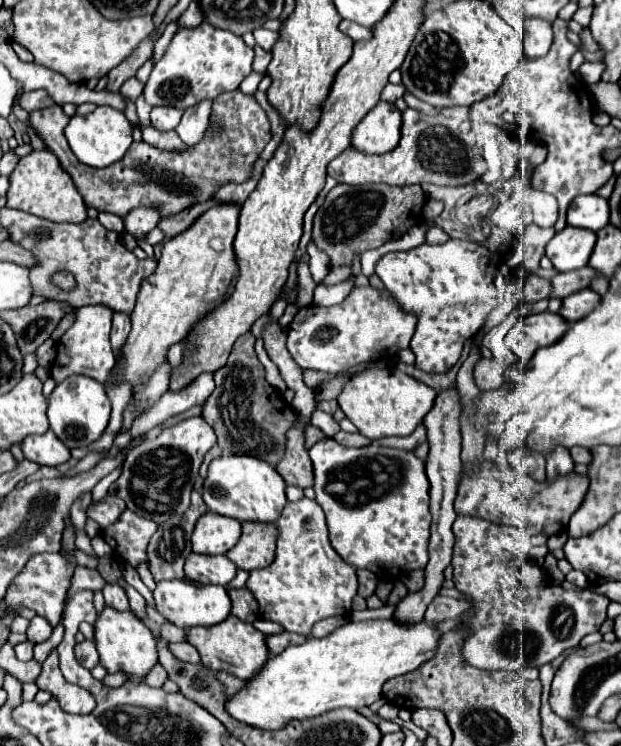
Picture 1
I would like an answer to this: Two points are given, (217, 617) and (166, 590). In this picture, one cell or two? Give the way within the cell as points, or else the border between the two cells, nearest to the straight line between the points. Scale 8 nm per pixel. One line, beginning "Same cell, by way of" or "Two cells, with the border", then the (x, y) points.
Same cell, by way of (215, 619), (179, 592)

